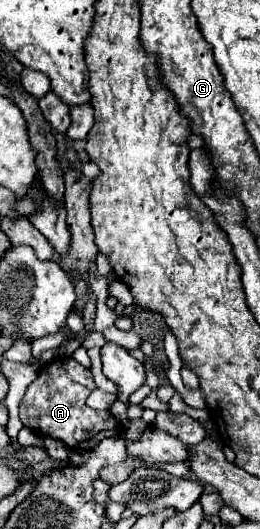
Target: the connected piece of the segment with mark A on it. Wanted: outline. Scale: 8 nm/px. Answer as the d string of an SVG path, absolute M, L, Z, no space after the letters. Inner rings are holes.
M56 358L42 366L38 378L28 386L20 402L20 420L26 428L38 430L44 436L62 440L70 450L94 450L104 438L124 438L118 430L118 420L110 412L98 412L86 406L86 398L96 388L92 372L78 364L74 358ZM28 408L34 408L38 418L28 418Z

